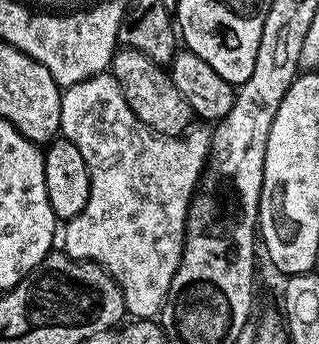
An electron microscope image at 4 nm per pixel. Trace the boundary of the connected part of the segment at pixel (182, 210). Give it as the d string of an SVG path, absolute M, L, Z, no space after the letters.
M111 72L95 74L67 87L61 93L60 103L60 134L82 152L82 160L86 160L90 172L90 200L86 200L86 208L63 223L63 253L104 267L122 288L124 309L133 319L155 319L164 306L170 280L174 280L174 272L180 267L188 228L188 206L208 164L211 133L204 131L205 127L200 124L179 136L156 133L130 110L116 75Z

